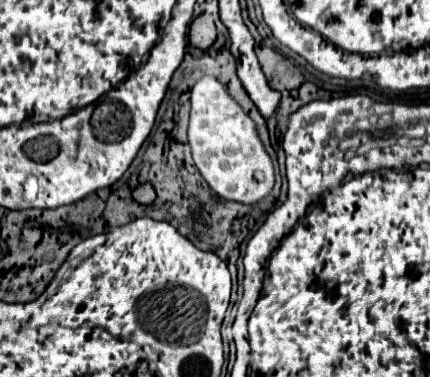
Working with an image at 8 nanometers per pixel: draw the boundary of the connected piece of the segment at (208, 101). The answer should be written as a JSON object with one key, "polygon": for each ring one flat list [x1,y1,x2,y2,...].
{"polygon":[[212,75,200,77,192,87,188,143,200,175,222,199,252,205,272,191,276,181,274,165,264,149,256,123]]}

